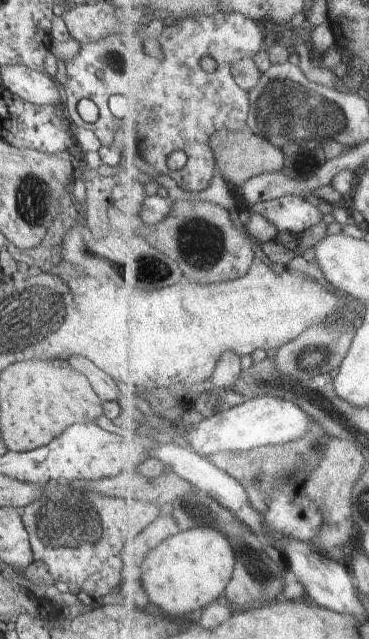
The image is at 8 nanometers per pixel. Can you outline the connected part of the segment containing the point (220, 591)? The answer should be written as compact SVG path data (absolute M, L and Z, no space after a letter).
M201 526L182 530L156 547L136 575L142 577L154 609L165 615L182 615L183 619L188 613L209 607L226 595L237 565L238 553L232 541L220 529Z

